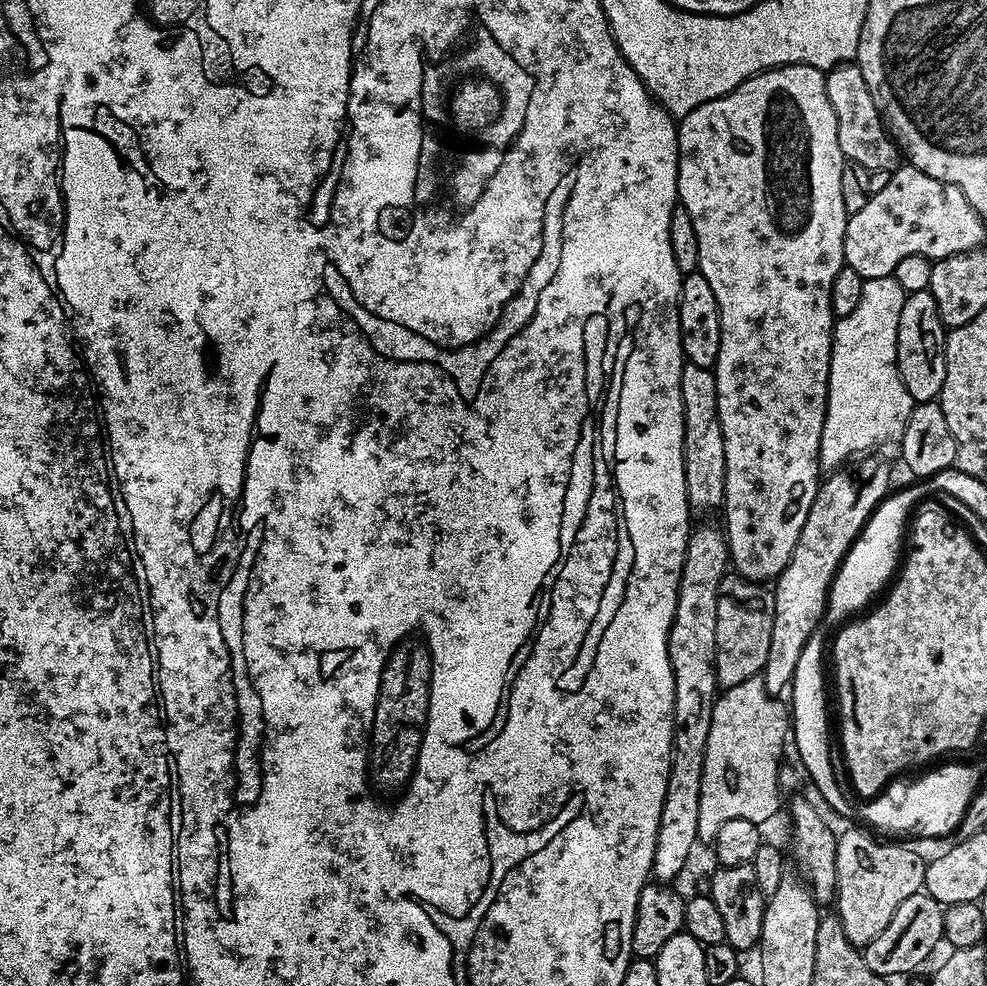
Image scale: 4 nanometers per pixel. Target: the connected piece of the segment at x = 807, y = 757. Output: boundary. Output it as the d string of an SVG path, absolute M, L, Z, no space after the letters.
M819 635L812 636L798 658L794 678L790 685L790 736L796 739L796 752L800 755L800 764L808 771L816 792L840 816L853 815L854 808L848 805L840 784L836 781L836 772L832 769L832 748L828 745L828 704L824 701L824 660L826 664L826 644Z

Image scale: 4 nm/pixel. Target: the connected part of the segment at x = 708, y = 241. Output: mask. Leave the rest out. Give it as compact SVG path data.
M781 64L779 68L767 68L765 72L742 81L733 92L727 92L724 96L690 110L690 114L679 121L676 133L680 151L676 191L678 204L686 210L686 214L690 214L690 222L694 222L694 234L698 234L698 270L706 278L706 282L710 282L714 298L718 298L722 322L722 342L714 371L718 382L718 418L726 450L726 490L722 515L728 555L731 567L739 575L757 582L775 581L790 562L794 546L798 542L798 534L802 534L806 514L810 514L816 489L822 483L820 443L828 409L828 375L834 331L830 290L834 286L838 270L845 267L844 235L850 215L846 206L842 206L842 170L846 161L838 146L838 118L834 118L834 106L830 106L824 77L825 73L821 69L805 64Z

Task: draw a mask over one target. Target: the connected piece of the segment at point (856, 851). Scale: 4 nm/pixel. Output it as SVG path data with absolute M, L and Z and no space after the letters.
M852 828L849 832L840 832L836 841L836 894L834 897L834 908L842 922L842 930L846 938L855 948L861 950L867 948L886 925L890 918L894 918L894 910L910 894L921 891L924 887L924 870L926 867L925 857L920 857L912 848L907 848L904 842L892 842L896 844L883 844L875 835L867 836L864 832Z

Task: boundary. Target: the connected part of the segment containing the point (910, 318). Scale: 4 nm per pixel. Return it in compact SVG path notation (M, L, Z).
M928 291L907 293L902 314L898 318L896 365L906 390L916 404L935 401L942 390L942 382L946 382L945 339L946 329L938 318L938 306L934 306L934 298Z

